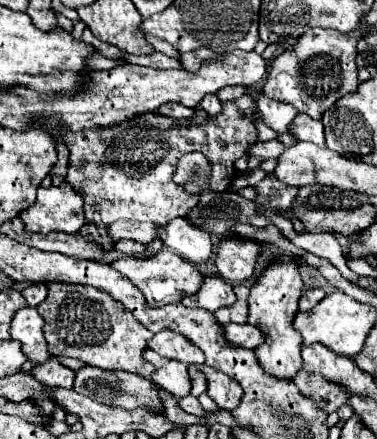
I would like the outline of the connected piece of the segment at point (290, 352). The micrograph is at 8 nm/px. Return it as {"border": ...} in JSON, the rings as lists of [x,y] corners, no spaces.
{"border":[[[291,257],[277,259],[263,275],[257,277],[257,283],[249,295],[249,323],[259,327],[267,341],[255,349],[257,359],[265,373],[275,373],[275,377],[291,377],[301,367],[301,333],[293,327],[293,319],[299,311],[299,297],[303,291],[303,281],[297,271],[297,263]]]}

